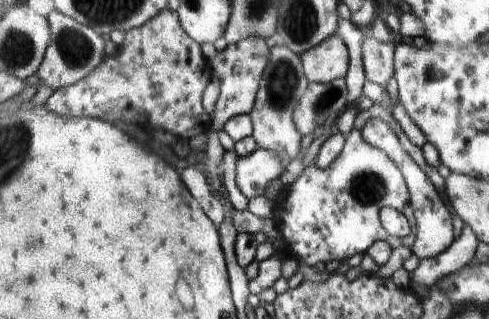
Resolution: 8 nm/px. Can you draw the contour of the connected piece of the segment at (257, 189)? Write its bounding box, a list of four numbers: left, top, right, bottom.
[236,148,284,200]

